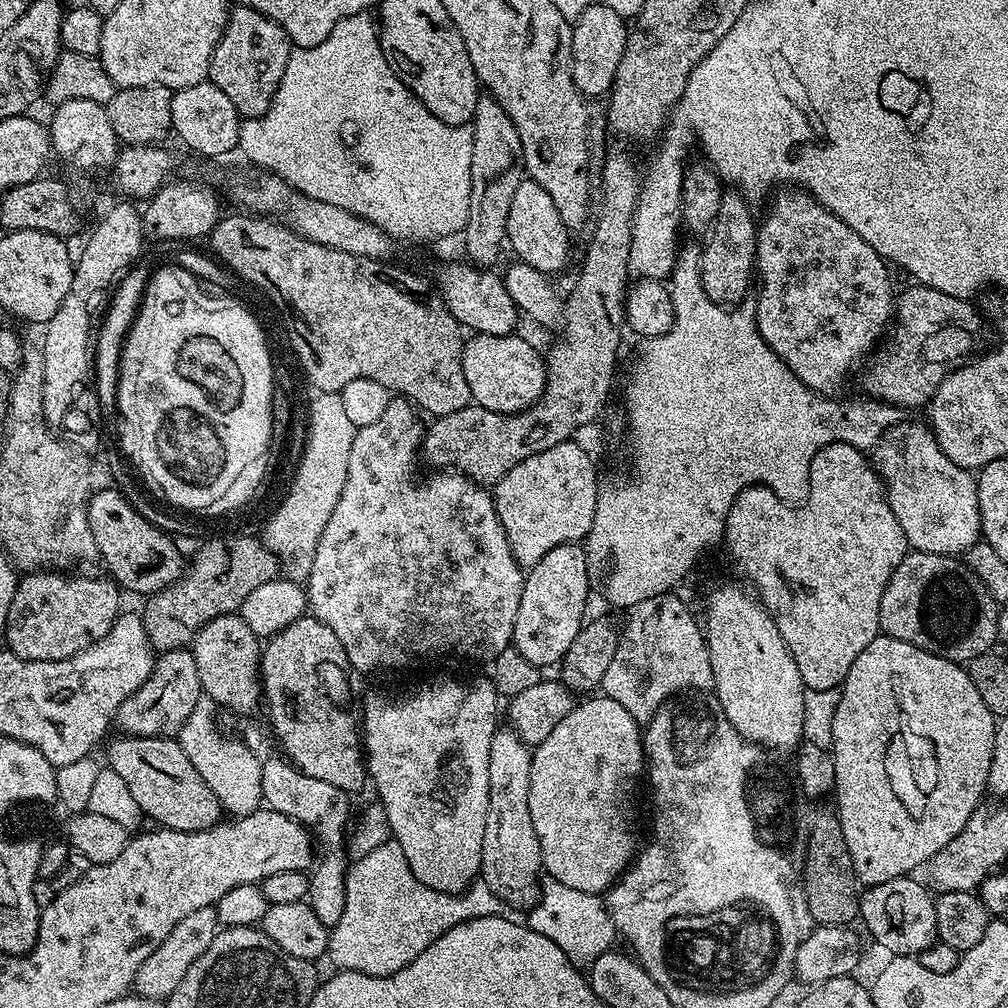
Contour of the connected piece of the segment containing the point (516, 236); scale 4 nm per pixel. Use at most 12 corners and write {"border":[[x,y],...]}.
{"border":[[521,179],[506,237],[545,274],[568,260],[570,230],[550,194]]}

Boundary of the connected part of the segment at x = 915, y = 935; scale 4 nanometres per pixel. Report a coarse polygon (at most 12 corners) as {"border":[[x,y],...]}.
{"border":[[911,875],[867,885],[859,919],[889,957],[937,943],[936,901]]}

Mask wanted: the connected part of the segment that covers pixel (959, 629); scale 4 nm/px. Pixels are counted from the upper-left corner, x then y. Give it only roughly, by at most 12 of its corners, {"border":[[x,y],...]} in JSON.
{"border":[[909,551],[883,635],[947,660],[993,651],[1001,605],[963,559]]}

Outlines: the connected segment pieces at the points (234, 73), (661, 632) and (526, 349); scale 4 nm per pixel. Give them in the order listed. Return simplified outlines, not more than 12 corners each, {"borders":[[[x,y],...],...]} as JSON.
{"borders":[[[233,7],[208,80],[241,117],[270,110],[292,39]],[[676,592],[627,609],[600,688],[641,726],[714,689],[701,621]],[[476,334],[462,374],[475,403],[510,414],[540,400],[542,352],[520,334]]]}

